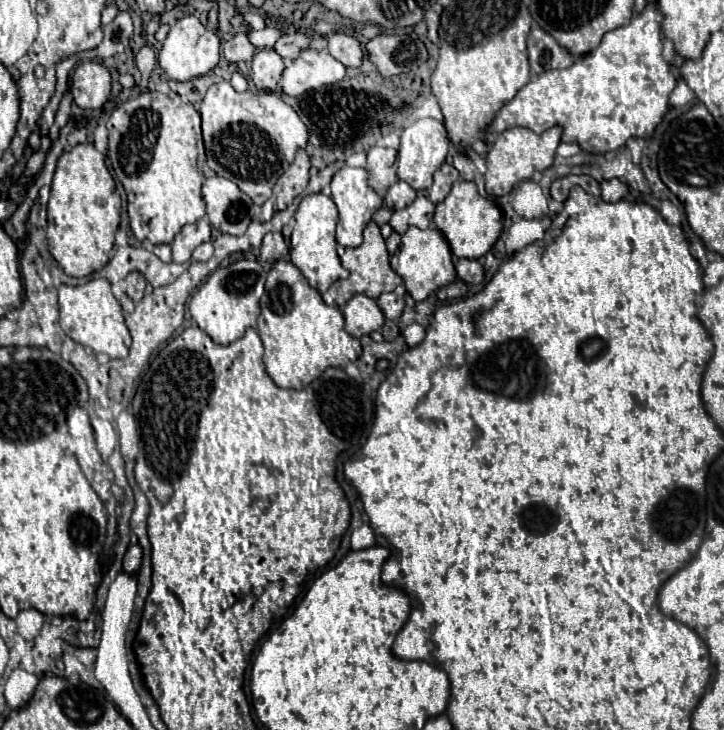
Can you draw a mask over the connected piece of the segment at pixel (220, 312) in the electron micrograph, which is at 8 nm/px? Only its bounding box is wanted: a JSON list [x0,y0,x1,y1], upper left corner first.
[188,260,266,344]

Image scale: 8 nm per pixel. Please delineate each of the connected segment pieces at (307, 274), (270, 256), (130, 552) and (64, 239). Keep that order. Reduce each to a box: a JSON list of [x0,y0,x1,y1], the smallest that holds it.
[[290,194,348,292],[260,232,288,262],[122,544,142,574],[46,144,120,276]]

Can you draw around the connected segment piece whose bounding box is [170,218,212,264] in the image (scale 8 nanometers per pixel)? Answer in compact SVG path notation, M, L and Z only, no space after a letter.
M206 218L184 226L176 238L172 240L172 262L188 262L192 256L192 250L200 246L202 242L210 242L210 222Z

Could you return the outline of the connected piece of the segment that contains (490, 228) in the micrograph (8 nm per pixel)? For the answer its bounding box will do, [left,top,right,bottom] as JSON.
[434,180,502,258]

